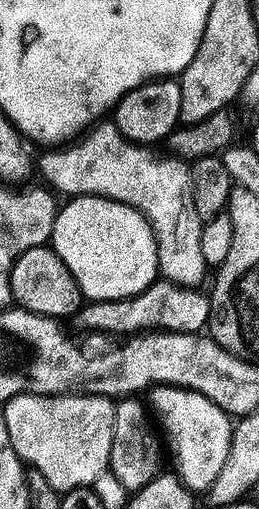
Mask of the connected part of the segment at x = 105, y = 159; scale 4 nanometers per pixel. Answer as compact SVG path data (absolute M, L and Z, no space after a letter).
M99 123L86 135L80 136L74 143L66 147L47 151L43 158L38 158L37 169L48 186L56 194L64 198L103 197L107 201L116 201L122 205L133 207L151 224L153 235L157 239L159 252L159 272L162 280L172 281L186 289L199 289L202 281L209 273L209 266L205 263L205 255L201 255L201 235L204 221L197 215L197 206L193 204L193 179L188 162L180 161L174 155L162 157L159 151L151 147L134 145L114 123Z

